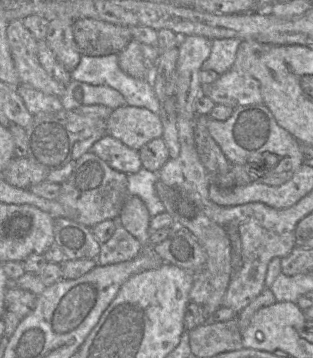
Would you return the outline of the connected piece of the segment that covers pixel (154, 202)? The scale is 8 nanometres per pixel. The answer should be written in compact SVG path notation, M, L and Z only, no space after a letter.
M142 167L137 173L128 174L128 195L138 196L145 203L150 217L165 212L165 207L157 196L155 184L159 180L156 172Z

